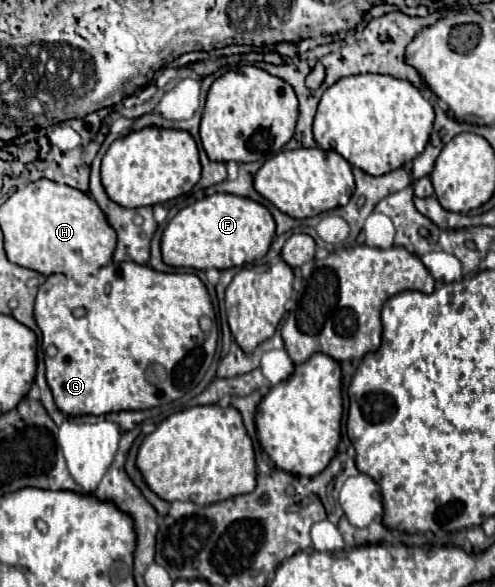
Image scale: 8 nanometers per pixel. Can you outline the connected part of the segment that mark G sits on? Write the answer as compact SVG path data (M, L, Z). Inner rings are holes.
M134 261L108 263L88 287L66 281L58 273L50 275L38 289L34 315L42 331L42 347L56 347L56 355L46 357L46 379L58 409L70 417L136 411L170 403L202 381L218 343L212 299L198 275L160 273L150 265L136 265ZM78 307L86 307L88 313L74 317Z

